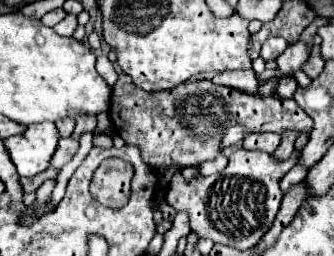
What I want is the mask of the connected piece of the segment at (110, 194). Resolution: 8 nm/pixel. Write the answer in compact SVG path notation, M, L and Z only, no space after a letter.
M102 161L92 177L90 193L98 203L104 203L110 209L120 209L130 199L132 171L128 161Z

